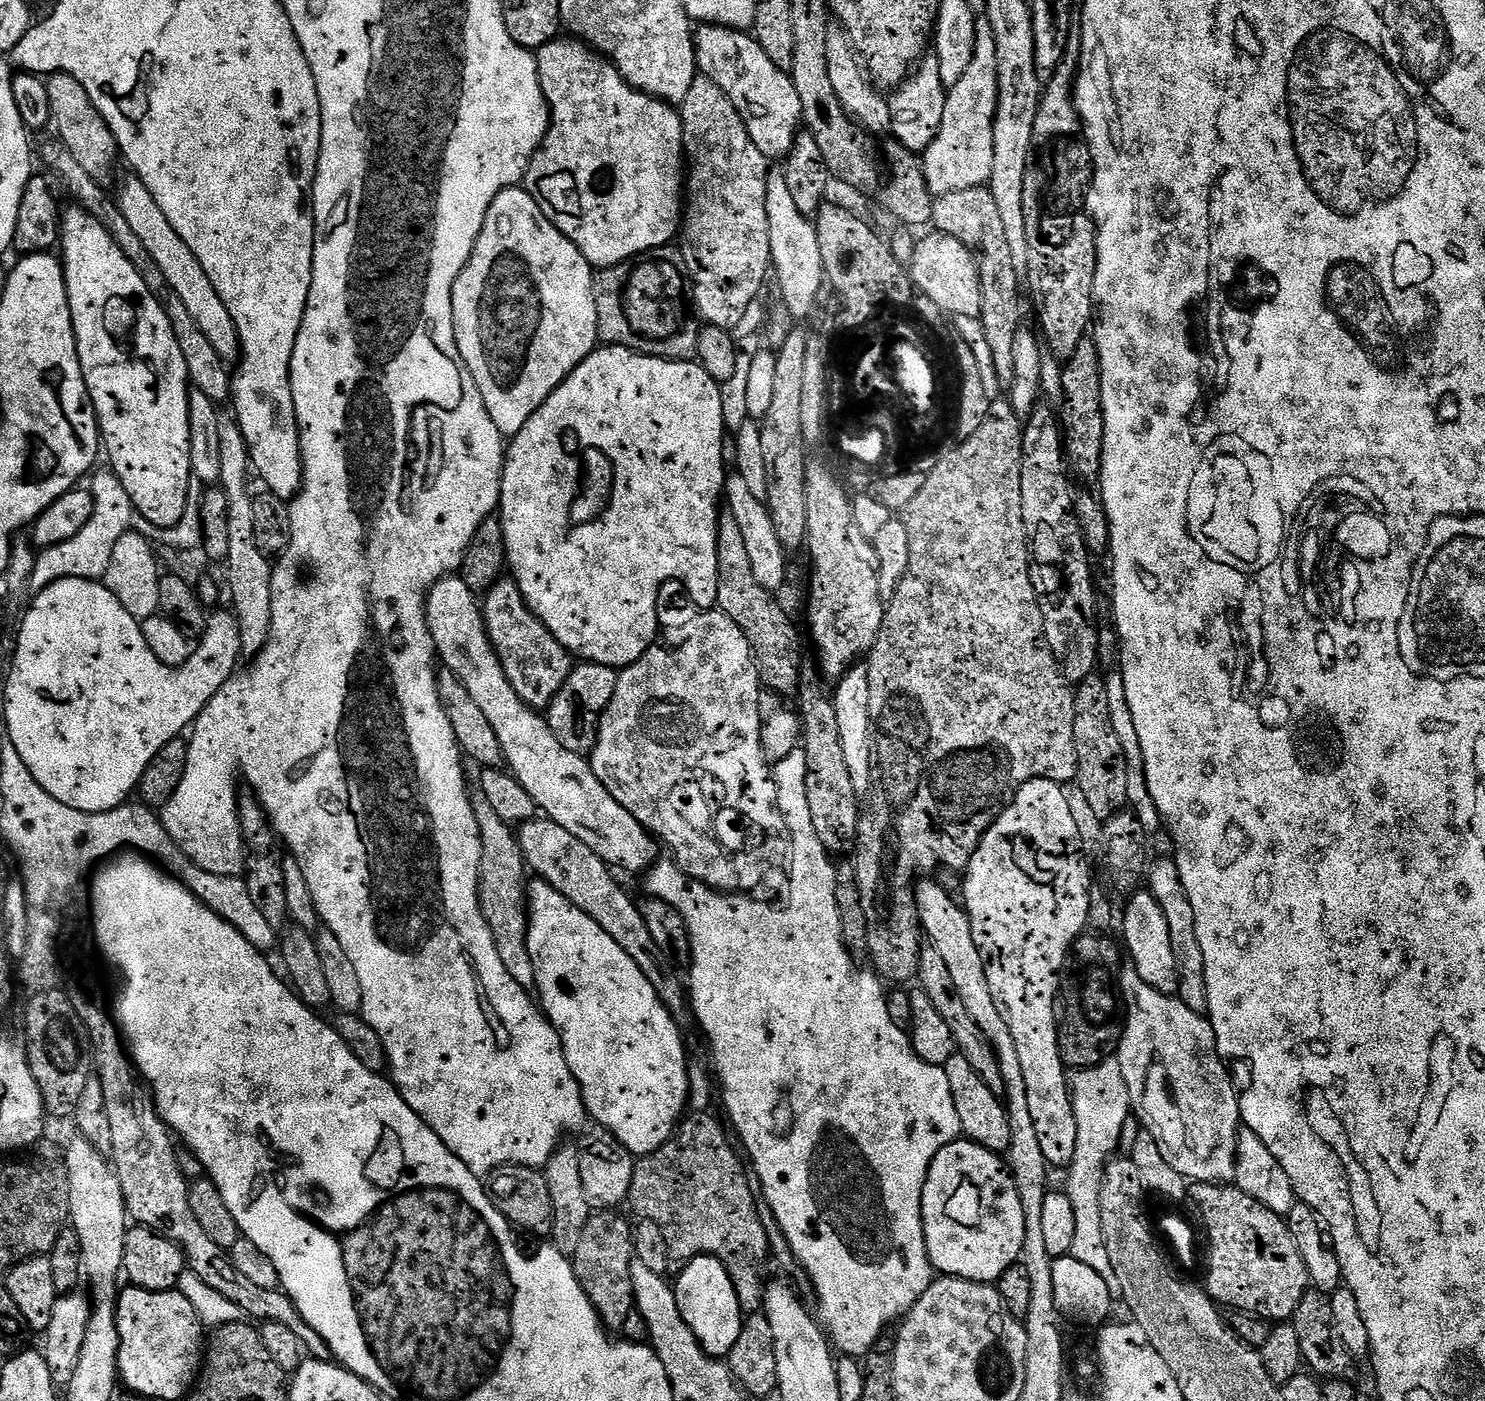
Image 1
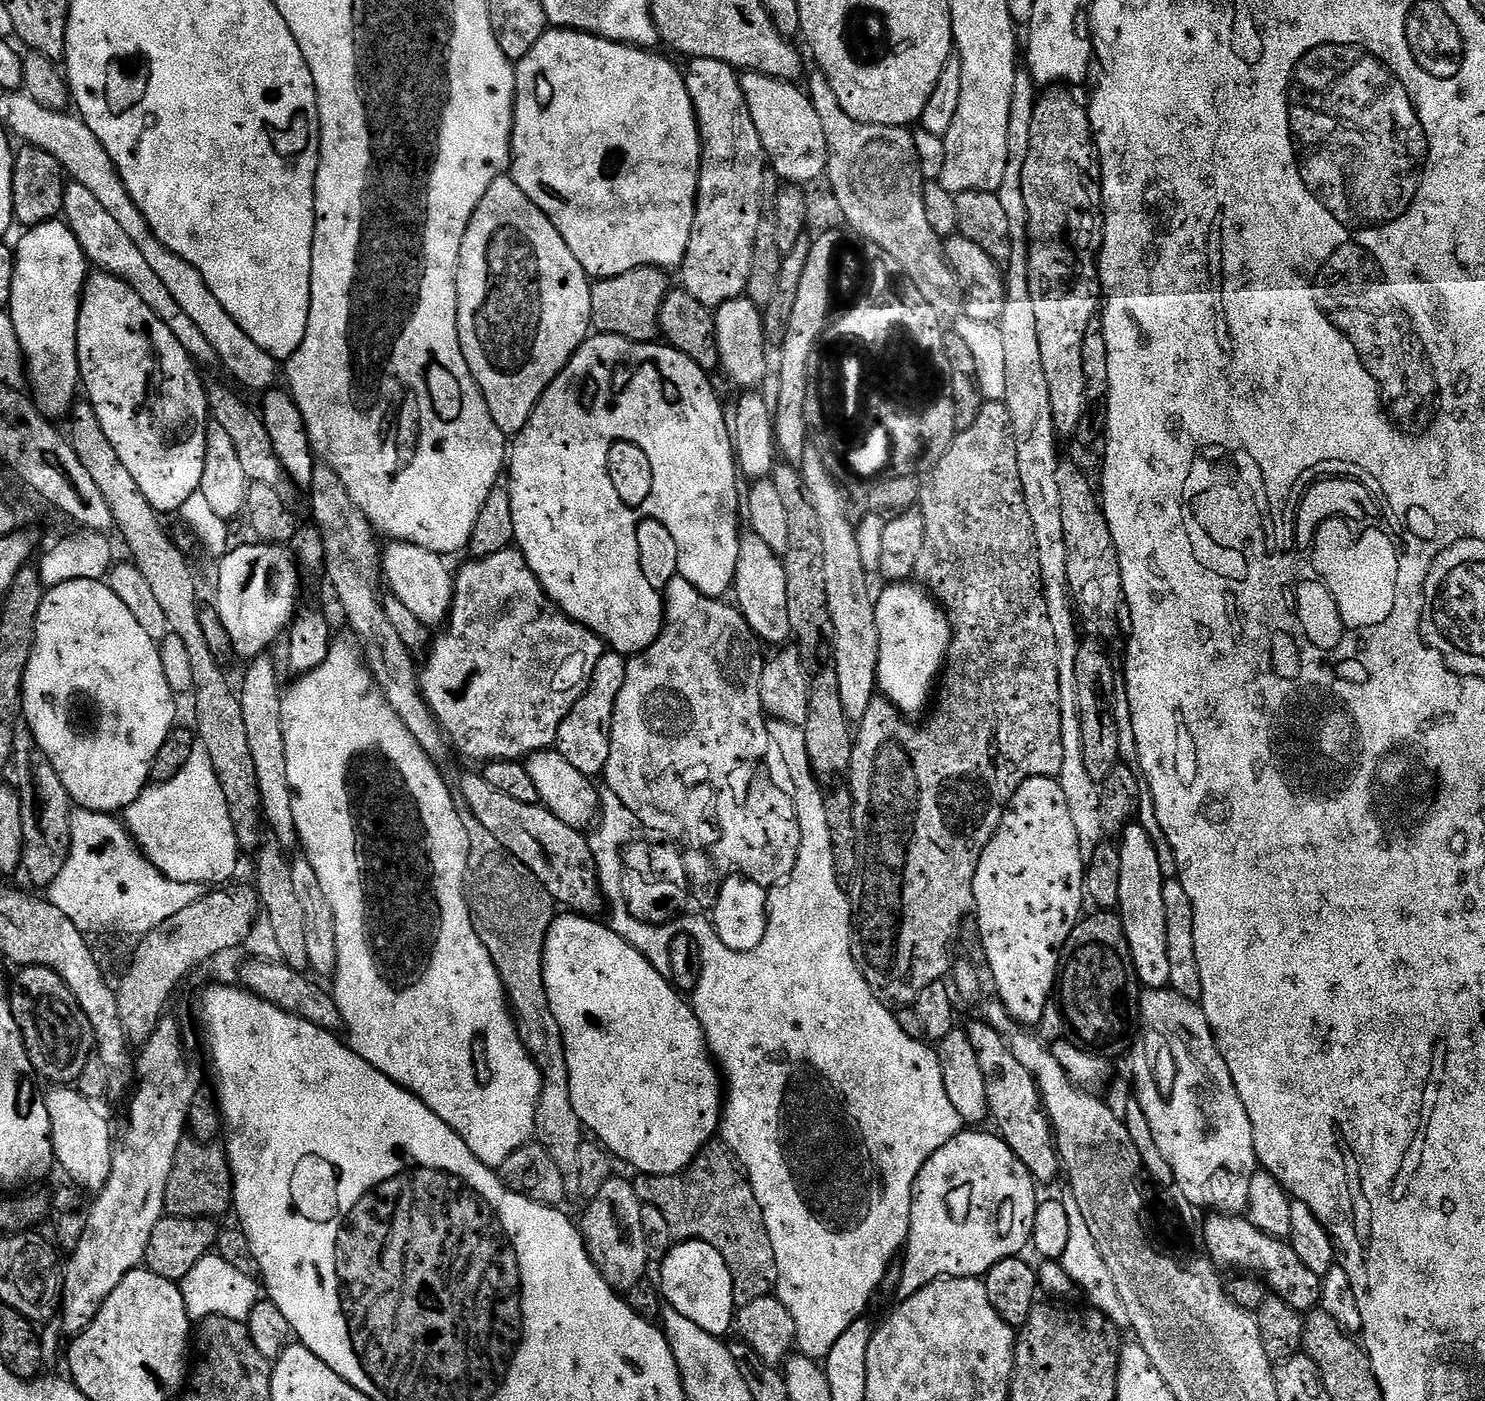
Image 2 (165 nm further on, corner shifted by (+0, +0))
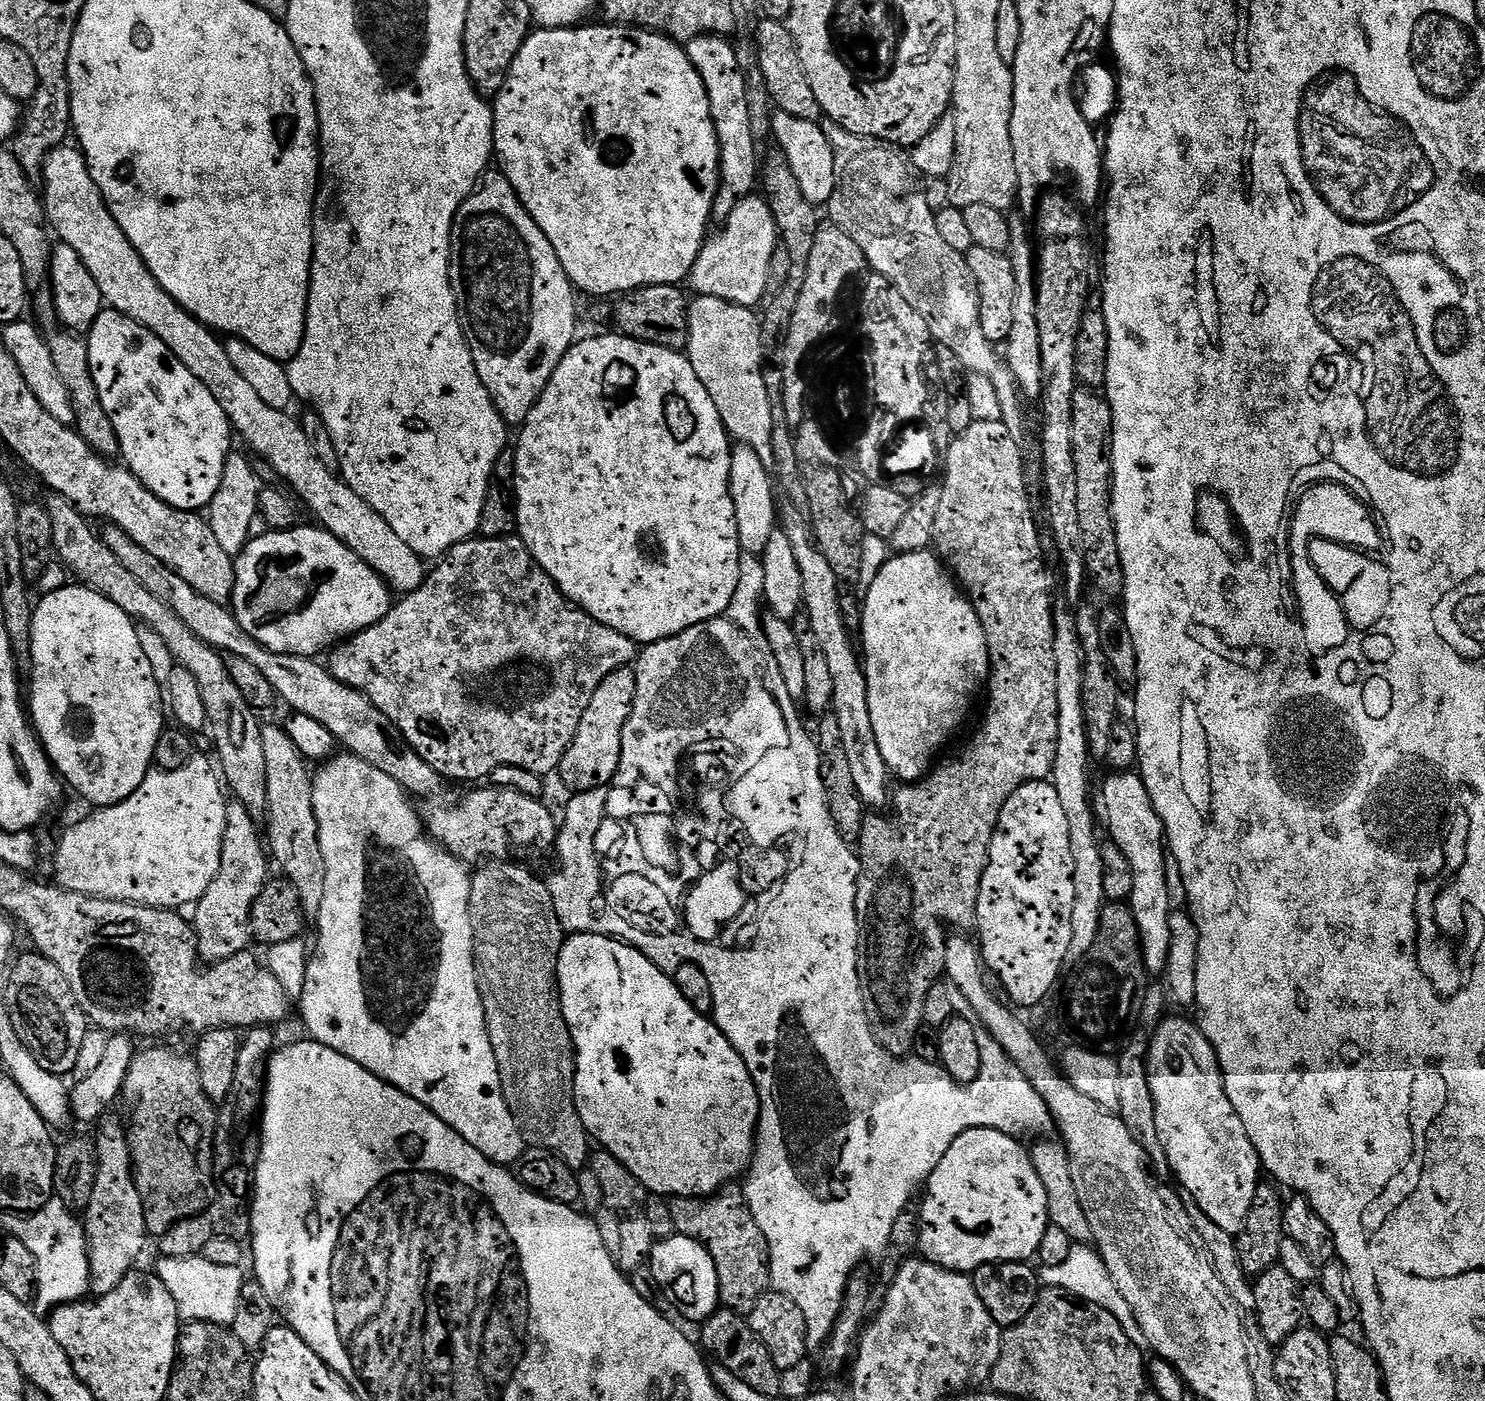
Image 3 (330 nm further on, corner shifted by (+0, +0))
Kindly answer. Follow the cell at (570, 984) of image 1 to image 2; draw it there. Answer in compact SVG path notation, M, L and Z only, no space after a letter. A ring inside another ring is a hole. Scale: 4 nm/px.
M583 914L564 915L568 916L557 915L555 919L553 919L550 930L548 931L546 946L544 947L544 981L546 982L546 998L550 1002L550 1010L558 1022L558 1030L564 1039L564 1053L566 1054L566 1066L568 1067L568 1077L570 1078L570 1102L574 1102L574 1114L578 1114L578 1118L580 1119L581 1124L584 1125L585 1129L587 1129L591 1135L593 1132L593 1134L597 1136L595 1139L599 1141L599 1143L603 1145L603 1147L607 1149L607 1151L611 1153L616 1160L617 1158L620 1160L625 1160L630 1167L637 1168L637 1173L645 1176L679 1176L696 1163L701 1153L703 1153L705 1149L707 1149L709 1145L715 1141L712 1139L714 1139L715 1136L717 1139L718 1133L722 1128L722 1076L718 1071L716 1061L712 1059L712 1053L708 1050L708 1039L704 1037L704 1031L698 1022L693 1005L689 1003L689 1001L688 1004L686 1001L684 1001L687 999L685 999L685 997L681 995L681 993L677 991L675 987L673 987L669 978L663 977L662 974L660 974L658 970L651 965L651 962L648 961L647 958L645 958L643 954L636 949L635 944L629 942L627 939L624 939L625 941L622 940L616 933L610 932L602 924L595 924L597 922L595 919L589 918Z

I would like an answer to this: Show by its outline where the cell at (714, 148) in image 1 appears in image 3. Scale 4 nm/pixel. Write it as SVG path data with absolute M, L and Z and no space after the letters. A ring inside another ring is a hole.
M713 35L699 36L687 41L686 51L710 98L710 114L720 147L720 185L714 198L712 220L722 222L732 213L734 206L738 206L738 202L753 195L758 188L758 161L754 154L753 136L750 131L745 83L741 71L738 70L736 49L731 39Z

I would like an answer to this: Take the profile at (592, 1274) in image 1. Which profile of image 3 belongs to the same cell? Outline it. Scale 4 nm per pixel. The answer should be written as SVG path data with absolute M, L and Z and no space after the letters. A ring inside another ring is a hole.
M603 1150L597 1153L597 1156L595 1153L591 1157L590 1169L598 1176L604 1195L600 1211L594 1216L602 1234L602 1242L620 1269L635 1270L645 1267L646 1261L652 1255L654 1243L648 1221L650 1193L641 1186L638 1178L634 1178L634 1174L630 1174L630 1170L626 1170L626 1166L622 1166L622 1162L618 1162L618 1158L614 1158L614 1154Z

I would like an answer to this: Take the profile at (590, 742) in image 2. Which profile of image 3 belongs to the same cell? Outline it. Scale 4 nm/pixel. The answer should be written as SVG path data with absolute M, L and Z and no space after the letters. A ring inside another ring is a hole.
M631 667L614 670L602 678L602 686L594 690L582 722L566 750L558 769L558 777L569 788L569 793L608 788L615 781L622 754L622 730L632 713L636 697L636 673Z

